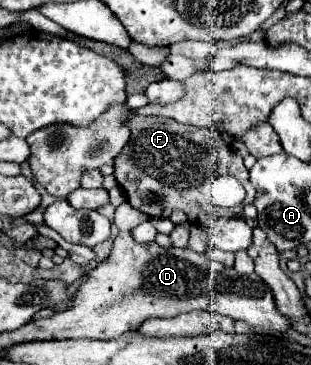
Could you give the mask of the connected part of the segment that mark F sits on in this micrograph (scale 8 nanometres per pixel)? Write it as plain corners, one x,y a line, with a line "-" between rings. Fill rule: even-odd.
134,116
130,120
130,132
132,132
132,136
130,136
128,144
116,156
114,176
118,180
118,186
124,190
126,200
134,208
138,208
140,212
144,212
148,216
164,216
164,218
168,218
174,210
182,210
192,224
208,226
214,218
220,218
220,216
240,218
244,206
254,202
254,188
248,182
248,170
246,170
242,158
232,152
232,148
222,140
222,136
216,130
212,130
212,128
196,128
196,126
182,126
182,124
178,124
176,120
170,120
170,118
-
224,174
230,174
230,176
238,178
244,184
246,200
240,206
236,206
234,210
220,210
220,216
216,216
218,210
214,206
204,206
204,204
200,204
196,200
196,186
202,186
204,182
208,182
208,180
212,180
216,176
224,176

